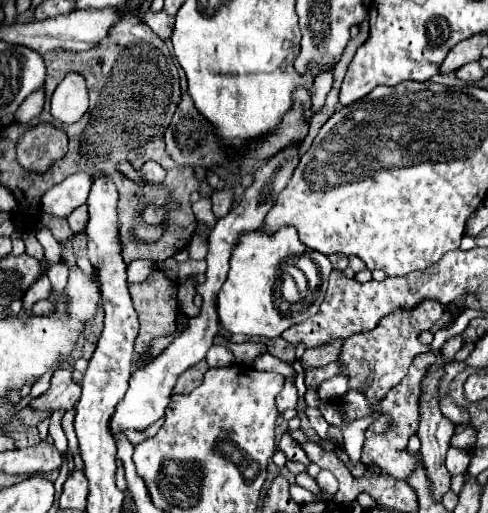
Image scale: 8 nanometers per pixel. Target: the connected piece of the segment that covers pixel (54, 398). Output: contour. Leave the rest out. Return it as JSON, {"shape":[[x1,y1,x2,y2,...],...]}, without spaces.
{"shape":[[58,369,52,375,50,389,44,395,32,399,30,407,34,411,54,411,58,407,72,409,78,399,80,399,80,387,72,381,72,369]]}

